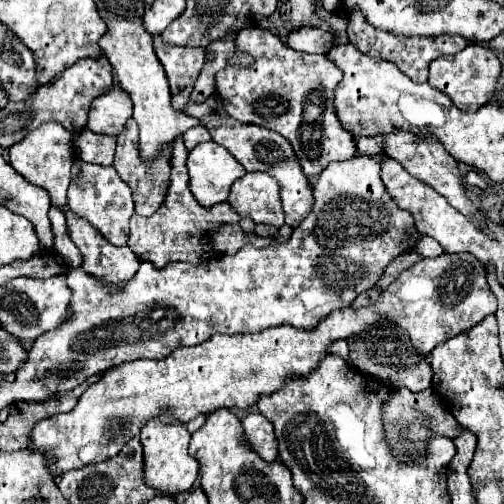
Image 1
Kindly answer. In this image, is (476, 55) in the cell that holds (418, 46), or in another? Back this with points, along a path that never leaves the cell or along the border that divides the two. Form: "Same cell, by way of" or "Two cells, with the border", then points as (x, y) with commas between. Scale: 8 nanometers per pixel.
Two cells, with the border (427, 82), (429, 65), (432, 60), (440, 56), (457, 54), (466, 48), (469, 43)

